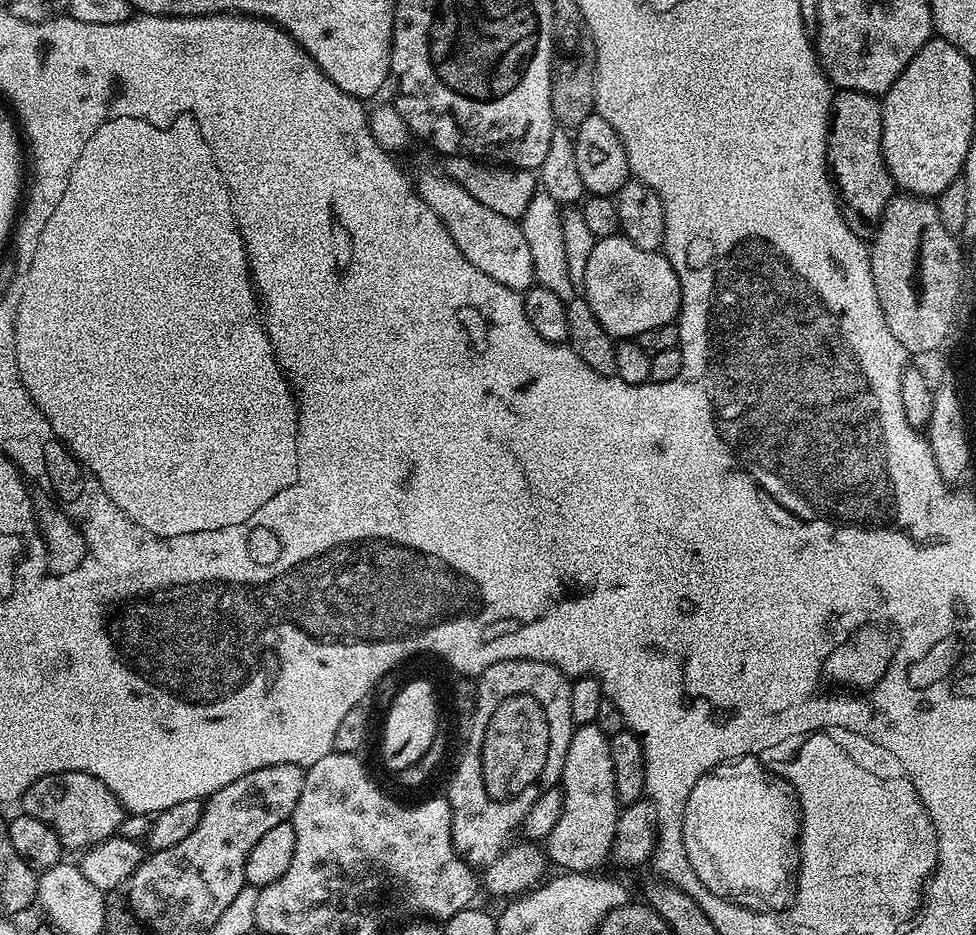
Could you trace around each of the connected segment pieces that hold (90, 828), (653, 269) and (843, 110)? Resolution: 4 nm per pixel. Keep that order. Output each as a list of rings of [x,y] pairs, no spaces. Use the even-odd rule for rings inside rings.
[[[59,772],[46,774],[38,778],[18,801],[23,815],[39,818],[46,822],[58,834],[61,845],[65,849],[83,850],[102,842],[106,838],[119,833],[124,824],[126,809],[120,803],[117,793],[110,791],[98,778],[85,772]]]
[[[619,234],[599,237],[594,250],[590,250],[590,262],[586,262],[586,282],[582,296],[588,301],[590,310],[594,310],[594,318],[602,322],[604,329],[613,338],[640,338],[643,337],[643,332],[652,334],[656,329],[673,323],[679,317],[682,307],[678,274],[674,274],[674,266],[670,266],[663,251],[638,250],[634,242]]]
[[[837,91],[828,111],[828,170],[846,226],[862,238],[876,234],[884,207],[892,201],[892,175],[882,154],[881,101],[868,92]]]

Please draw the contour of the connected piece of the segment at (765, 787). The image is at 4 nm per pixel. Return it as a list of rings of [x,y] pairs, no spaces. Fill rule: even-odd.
[[[742,756],[736,760],[730,760],[723,764],[719,764],[717,768],[711,768],[706,774],[702,774],[702,778],[698,778],[698,782],[694,782],[694,790],[690,790],[690,798],[686,802],[686,810],[684,811],[684,818],[682,820],[682,838],[684,839],[684,853],[690,862],[690,866],[694,870],[694,874],[698,874],[698,882],[702,882],[702,886],[706,886],[706,890],[710,890],[710,894],[718,894],[718,898],[726,898],[730,902],[734,902],[743,908],[753,908],[756,912],[767,912],[769,914],[780,914],[787,909],[788,905],[792,903],[794,895],[794,849],[798,844],[798,805],[796,803],[796,794],[793,792],[792,787],[788,785],[787,779],[783,775],[775,776],[772,772],[767,772],[762,765],[759,764],[759,759],[751,756]]]

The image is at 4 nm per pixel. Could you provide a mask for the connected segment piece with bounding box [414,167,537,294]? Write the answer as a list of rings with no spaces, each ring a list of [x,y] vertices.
[[[439,167],[422,169],[414,176],[414,187],[424,207],[438,217],[441,226],[448,232],[448,238],[458,250],[462,250],[470,266],[478,266],[488,280],[502,282],[502,286],[521,294],[537,283],[533,255],[517,221],[502,218],[502,214],[490,210],[490,206],[482,206],[474,194],[458,186],[458,182],[451,180]]]

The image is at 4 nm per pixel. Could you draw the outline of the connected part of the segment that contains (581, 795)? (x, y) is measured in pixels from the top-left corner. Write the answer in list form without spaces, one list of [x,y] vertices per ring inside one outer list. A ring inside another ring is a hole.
[[[581,724],[573,731],[572,741],[566,750],[566,762],[562,766],[559,787],[564,793],[562,814],[546,841],[546,855],[557,869],[564,872],[595,873],[604,863],[609,863],[612,843],[616,837],[616,824],[620,820],[620,799],[614,786],[614,758],[610,756],[610,738],[595,724]]]

